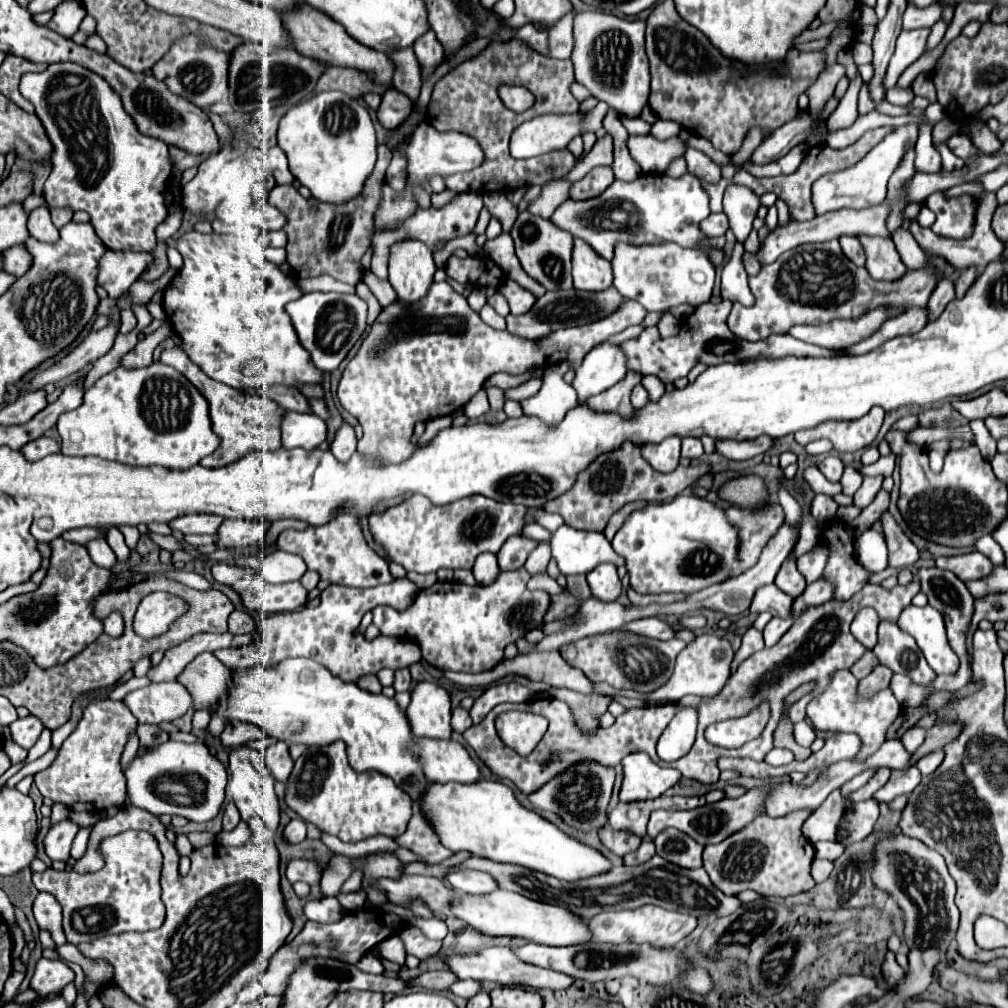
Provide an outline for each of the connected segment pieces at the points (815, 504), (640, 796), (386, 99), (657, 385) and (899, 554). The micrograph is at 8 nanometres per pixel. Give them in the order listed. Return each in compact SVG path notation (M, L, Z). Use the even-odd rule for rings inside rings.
M816 494L812 500L812 516L816 522L828 522L836 516L838 504L834 502L832 496L826 494Z
M646 752L628 754L622 760L622 772L622 802L658 798L682 778L678 770L662 768L656 762L652 762L652 758Z
M388 88L382 96L382 104L378 108L378 120L386 130L398 128L412 112L414 102L396 88Z
M644 376L642 384L644 384L644 388L648 390L650 398L654 398L654 400L664 394L664 384L662 384L658 378L654 378L654 376Z
M886 510L886 512L882 512L880 522L882 522L882 530L884 530L884 536L888 542L888 550L890 550L888 566L902 570L902 568L910 568L912 564L916 564L920 558L920 550L902 532L902 528L896 524L894 516Z

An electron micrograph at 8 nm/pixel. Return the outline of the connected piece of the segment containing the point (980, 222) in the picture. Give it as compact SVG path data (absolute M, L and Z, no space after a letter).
M982 194L982 202L976 210L976 230L970 238L964 238L964 240L950 240L950 238L944 238L944 236L938 236L934 234L930 228L922 228L918 226L916 220L912 220L912 226L910 226L910 232L914 234L916 242L922 246L922 250L928 250L928 252L934 252L936 256L942 256L946 258L956 270L964 270L968 266L978 266L978 268L984 268L988 266L990 262L996 262L996 260L1006 260L1006 254L1004 254L1004 244L996 238L996 234L992 232L990 228L990 218L992 218L992 212L996 210L998 202L996 202L996 194Z

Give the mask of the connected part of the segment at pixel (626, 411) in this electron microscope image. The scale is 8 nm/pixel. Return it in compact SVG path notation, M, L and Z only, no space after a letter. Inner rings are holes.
M630 370L626 374L624 380L620 380L618 384L614 384L612 388L604 390L602 394L596 394L596 396L590 396L584 404L596 412L614 412L614 414L620 414L622 418L632 418L634 416L634 408L630 404L630 390L640 384L642 376L634 370Z

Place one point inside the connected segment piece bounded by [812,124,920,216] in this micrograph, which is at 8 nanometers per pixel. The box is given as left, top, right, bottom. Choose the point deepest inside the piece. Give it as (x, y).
(864, 184)

